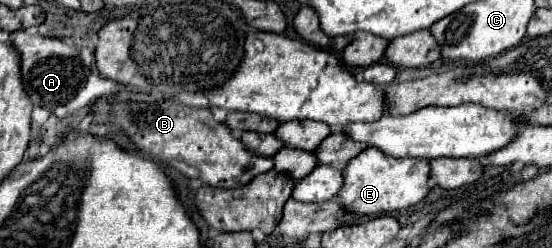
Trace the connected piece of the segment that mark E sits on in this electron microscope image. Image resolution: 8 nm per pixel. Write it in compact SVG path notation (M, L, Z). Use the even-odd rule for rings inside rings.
M364 149L358 157L350 159L342 171L344 183L336 195L336 201L344 207L346 213L358 217L382 215L396 209L406 209L416 205L428 195L428 161L418 161L412 157L394 159L378 153L378 149Z

